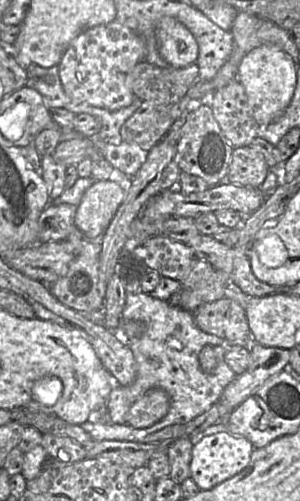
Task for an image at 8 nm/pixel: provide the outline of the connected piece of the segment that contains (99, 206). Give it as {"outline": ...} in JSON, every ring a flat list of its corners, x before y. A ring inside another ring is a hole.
{"outline":[[98,180,84,192,76,207,75,225,89,239,100,239,124,200,126,186]]}

